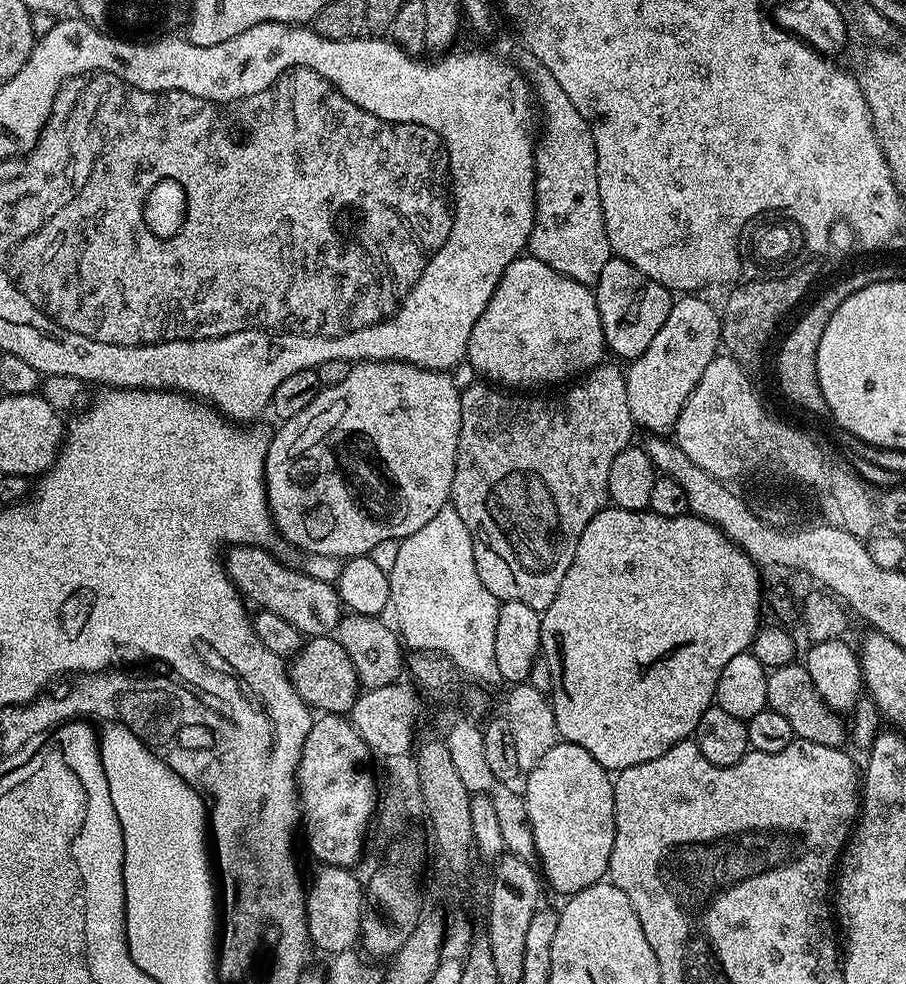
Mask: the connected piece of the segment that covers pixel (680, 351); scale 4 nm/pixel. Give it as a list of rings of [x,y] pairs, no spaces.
[[[684,294],[673,299],[670,314],[650,346],[637,360],[627,365],[626,402],[630,402],[630,414],[637,429],[645,428],[648,434],[668,434],[686,406],[686,398],[698,386],[702,370],[717,356],[722,348],[721,313],[711,299],[703,295]]]

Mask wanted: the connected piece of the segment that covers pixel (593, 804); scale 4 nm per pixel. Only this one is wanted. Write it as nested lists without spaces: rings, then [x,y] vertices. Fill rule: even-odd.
[[[559,742],[552,749],[546,750],[546,754],[543,755],[542,760],[527,773],[526,778],[528,778],[528,781],[525,782],[524,788],[522,787],[522,795],[524,797],[524,805],[528,811],[528,817],[530,818],[532,833],[534,834],[534,846],[536,847],[535,859],[537,861],[540,860],[538,868],[542,873],[543,879],[546,881],[547,887],[549,884],[554,891],[561,892],[561,897],[567,898],[576,892],[586,890],[591,884],[601,883],[608,871],[610,854],[614,850],[614,834],[616,833],[616,811],[614,810],[614,790],[612,789],[614,780],[608,769],[603,768],[598,762],[594,762],[594,758],[590,758],[590,754],[586,754],[586,750],[582,750],[582,746]]]

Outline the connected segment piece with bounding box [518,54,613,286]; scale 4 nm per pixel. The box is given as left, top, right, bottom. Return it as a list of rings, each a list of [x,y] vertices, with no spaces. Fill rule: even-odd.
[[[524,54],[518,68],[532,86],[532,95],[538,101],[538,108],[544,111],[544,124],[548,133],[536,146],[536,217],[532,233],[528,239],[527,251],[534,258],[546,262],[558,274],[566,274],[566,278],[574,278],[574,282],[582,282],[595,286],[606,262],[613,259],[612,247],[606,238],[606,226],[602,218],[602,202],[598,198],[598,162],[596,147],[590,126],[578,110],[574,110],[574,102],[566,98],[566,90],[554,82],[554,74],[546,70],[530,54]]]

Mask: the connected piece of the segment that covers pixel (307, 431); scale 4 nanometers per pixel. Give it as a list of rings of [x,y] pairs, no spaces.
[[[365,360],[352,364],[350,374],[346,374],[346,378],[342,378],[342,382],[338,382],[338,386],[333,388],[321,387],[320,392],[314,398],[314,402],[310,402],[310,406],[306,406],[306,410],[302,410],[302,414],[294,414],[294,418],[283,421],[279,425],[273,436],[268,440],[268,453],[266,454],[266,462],[264,463],[264,485],[266,486],[266,494],[268,495],[268,509],[272,512],[272,522],[276,525],[277,533],[281,537],[284,536],[296,548],[301,548],[301,553],[309,556],[335,556],[337,558],[347,558],[350,556],[366,556],[373,550],[374,546],[378,546],[378,542],[386,542],[387,540],[401,541],[405,540],[410,534],[414,534],[414,530],[422,530],[422,526],[426,526],[426,522],[430,522],[430,518],[434,518],[434,514],[438,514],[438,510],[442,510],[449,503],[452,495],[452,483],[454,482],[454,470],[456,469],[456,459],[458,458],[458,438],[462,430],[462,402],[460,401],[461,389],[457,388],[456,383],[447,371],[437,370],[434,368],[419,368],[413,364],[403,364],[400,360]]]

